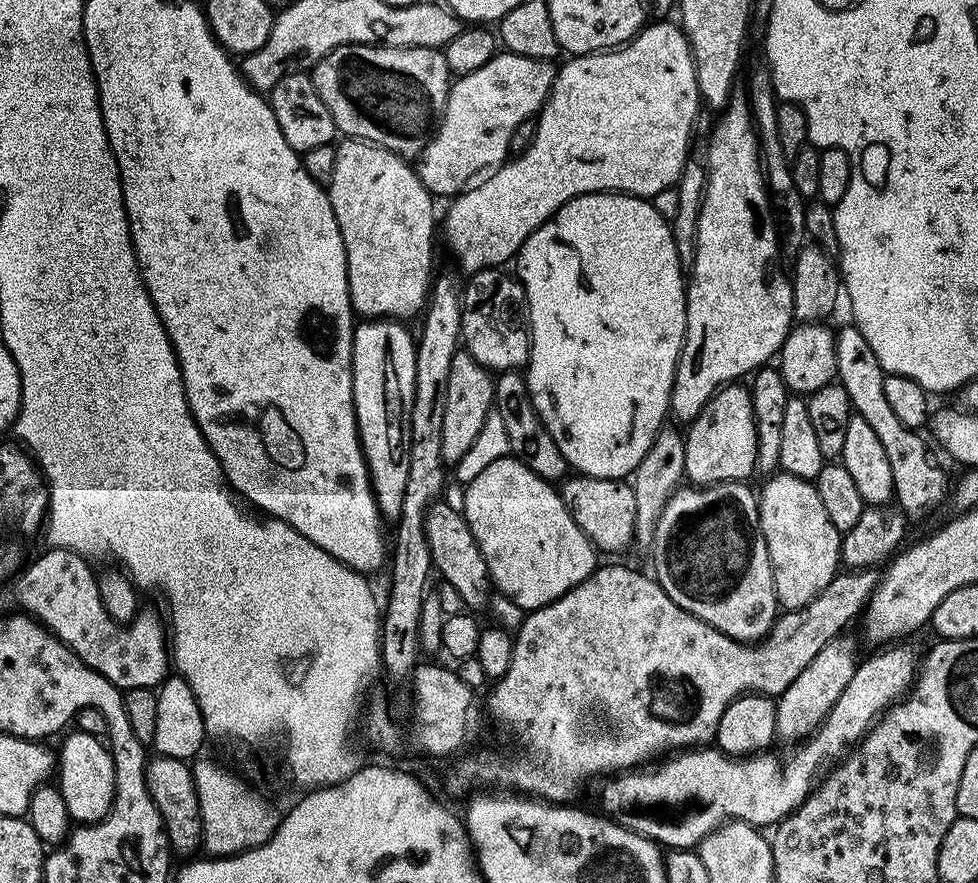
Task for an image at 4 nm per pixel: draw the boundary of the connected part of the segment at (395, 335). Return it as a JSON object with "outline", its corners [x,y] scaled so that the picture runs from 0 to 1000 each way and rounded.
{"outline":[[[376,360],[363,368],[364,377],[360,384],[360,450],[364,461],[364,485],[368,488],[368,506],[372,510],[372,522],[376,524],[376,541],[380,545],[380,558],[384,561],[384,571],[389,574],[389,583],[393,587],[408,586],[412,565],[415,564],[415,541],[419,541],[419,510],[421,497],[421,461],[425,454],[425,391],[426,386],[413,373],[414,368],[404,360]]]}

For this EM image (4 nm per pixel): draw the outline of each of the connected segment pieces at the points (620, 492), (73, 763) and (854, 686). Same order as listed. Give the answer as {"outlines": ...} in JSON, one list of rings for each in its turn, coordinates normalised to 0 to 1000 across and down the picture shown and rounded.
{"outlines":[[[[585,537],[577,549],[572,549],[571,556],[587,591],[591,591],[593,599],[615,626],[634,625],[637,621],[647,619],[650,609],[650,570],[645,547],[638,544],[606,544],[603,539]]],[[[74,827],[61,852],[59,847],[59,879],[60,874],[63,905],[79,934],[99,933],[109,926],[115,917],[115,905],[119,903],[119,865],[115,862],[111,844],[103,835]]],[[[916,727],[903,736],[893,737],[896,740],[889,747],[880,746],[875,753],[873,768],[869,768],[865,781],[857,790],[847,812],[824,840],[815,846],[818,848],[799,871],[797,863],[791,857],[785,856],[789,854],[754,858],[737,852],[731,845],[713,845],[676,860],[674,864],[667,867],[672,870],[643,872],[623,882],[622,890],[613,899],[615,913],[623,920],[619,920],[623,925],[628,926],[629,932],[643,938],[645,942],[651,942],[653,947],[660,947],[663,951],[671,952],[683,963],[711,961],[717,951],[721,951],[730,939],[744,932],[745,929],[762,929],[770,935],[797,933],[798,930],[809,924],[810,918],[830,898],[839,875],[848,867],[854,866],[868,848],[878,843],[888,830],[888,826],[933,778],[933,771],[937,769],[939,760],[939,743],[937,747],[936,736],[927,734],[926,730],[927,728],[924,727]]]]}

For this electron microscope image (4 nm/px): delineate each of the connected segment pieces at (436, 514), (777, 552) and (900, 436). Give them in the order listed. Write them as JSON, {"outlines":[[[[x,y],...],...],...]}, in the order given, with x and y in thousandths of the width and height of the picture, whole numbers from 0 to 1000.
{"outlines":[[[[449,566],[438,575],[434,595],[445,647],[452,650],[453,658],[468,668],[480,692],[490,693],[489,691],[493,690],[496,692],[503,670],[502,652],[473,581],[467,574],[465,576],[456,570],[456,566]]],[[[801,532],[788,538],[781,555],[775,559],[777,599],[783,609],[783,618],[789,638],[791,664],[797,687],[802,691],[822,689],[847,660],[857,651],[861,639],[861,604],[849,591],[845,573],[840,573],[837,552],[829,544],[821,544]]],[[[874,369],[858,373],[854,377],[857,434],[869,446],[874,470],[885,477],[890,487],[898,492],[898,501],[902,501],[904,518],[908,524],[907,538],[912,538],[912,553],[916,556],[915,570],[919,572],[925,584],[936,587],[944,582],[948,575],[961,571],[965,566],[965,556],[970,556],[971,544],[953,522],[945,498],[940,488],[922,482],[918,478],[918,469],[910,464],[910,455],[906,455],[905,419],[898,410],[894,396],[881,383],[879,373]]]]}

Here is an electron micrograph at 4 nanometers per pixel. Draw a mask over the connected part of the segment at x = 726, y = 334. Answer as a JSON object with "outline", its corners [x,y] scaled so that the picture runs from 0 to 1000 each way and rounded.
{"outline":[[[764,121],[757,122],[753,131],[748,131],[732,149],[732,155],[728,159],[728,164],[724,168],[724,181],[722,180],[722,207],[720,210],[720,221],[716,233],[716,243],[712,247],[712,292],[706,299],[706,320],[701,326],[703,337],[703,368],[699,375],[699,391],[695,398],[695,409],[691,411],[691,431],[687,434],[687,451],[685,454],[686,465],[691,467],[691,471],[700,478],[712,475],[712,470],[723,460],[724,453],[731,444],[735,444],[738,437],[743,437],[756,431],[757,426],[772,422],[782,416],[785,408],[794,402],[798,393],[805,387],[806,378],[812,370],[812,359],[810,357],[810,318],[805,311],[802,313],[793,305],[793,299],[789,293],[793,290],[793,258],[789,255],[789,236],[785,232],[787,227],[787,214],[783,207],[783,195],[773,182],[773,159],[765,151],[767,145],[767,127]]]}

